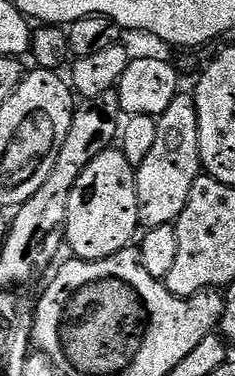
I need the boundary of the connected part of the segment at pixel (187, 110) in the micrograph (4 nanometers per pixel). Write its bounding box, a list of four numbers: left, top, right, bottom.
[135,93,203,228]

